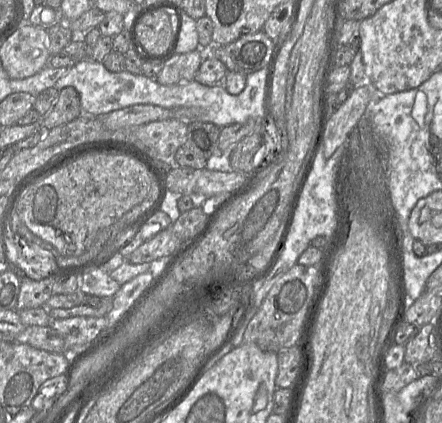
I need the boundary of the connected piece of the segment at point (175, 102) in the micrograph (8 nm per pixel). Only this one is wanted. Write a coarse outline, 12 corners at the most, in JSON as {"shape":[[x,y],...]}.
{"shape":[[86,58],[54,88],[75,88],[87,116],[138,104],[198,109],[223,128],[263,120],[266,67],[231,95],[193,80],[164,86]]}

